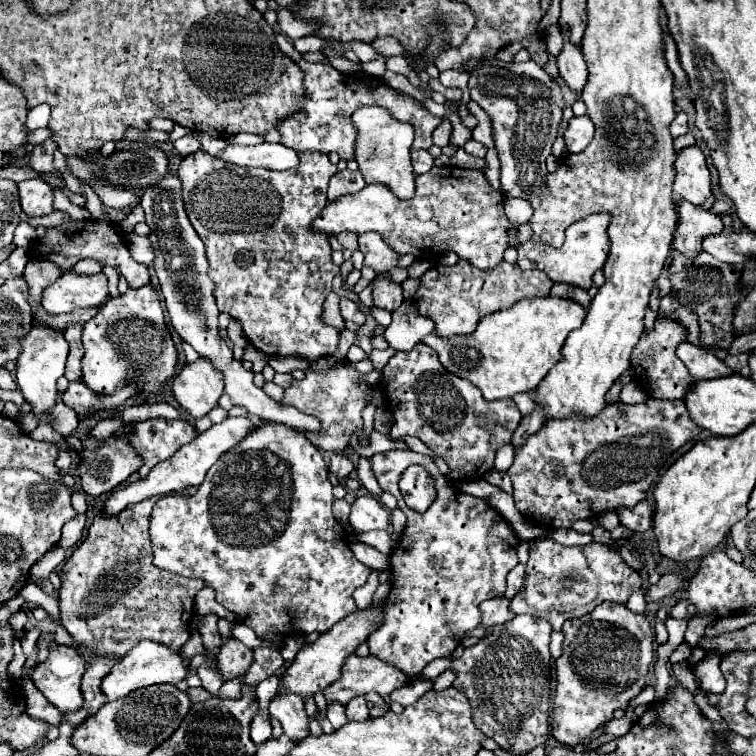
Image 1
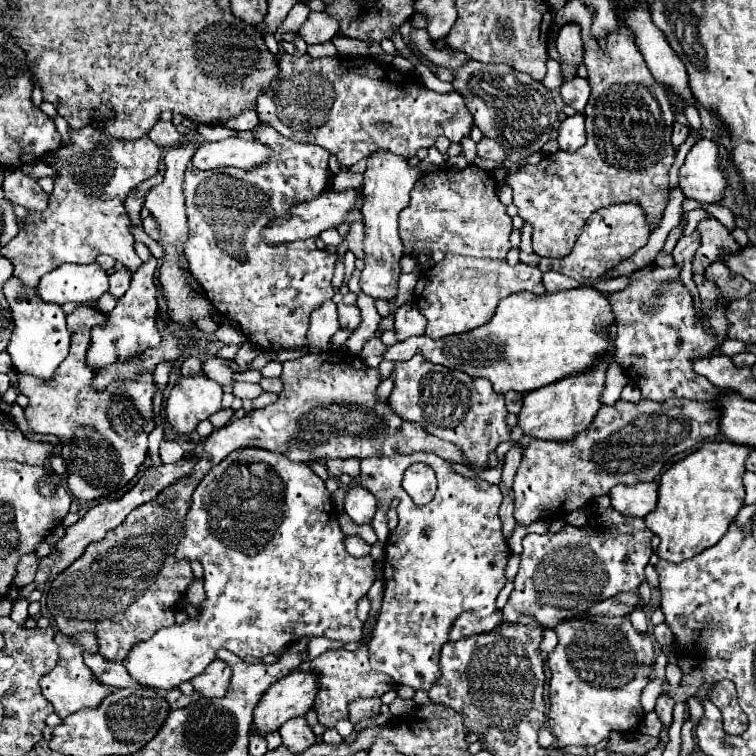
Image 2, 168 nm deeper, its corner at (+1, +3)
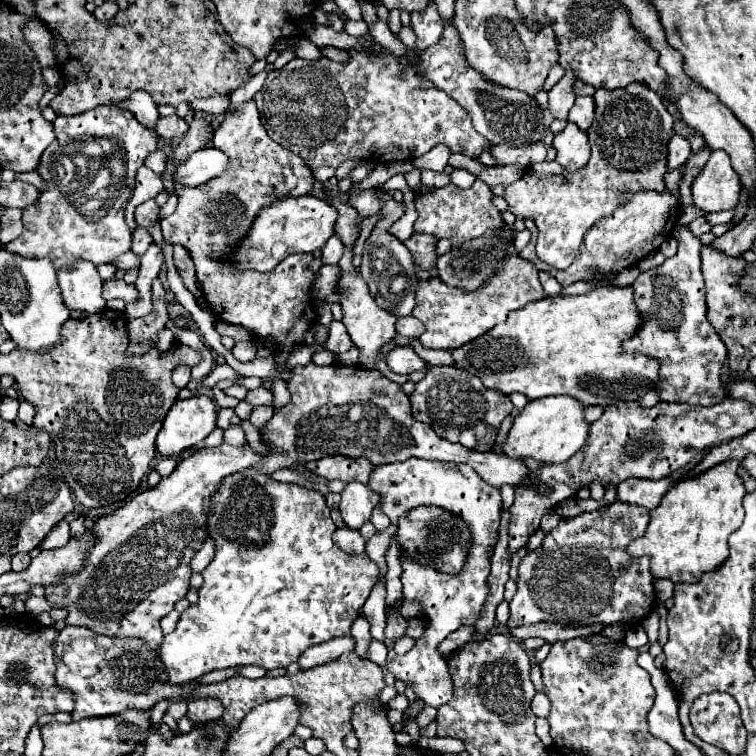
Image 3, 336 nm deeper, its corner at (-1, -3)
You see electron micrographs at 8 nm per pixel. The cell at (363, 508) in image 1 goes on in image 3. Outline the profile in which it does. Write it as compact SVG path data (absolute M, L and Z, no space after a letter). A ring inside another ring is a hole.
M347 483L341 493L339 511L347 527L359 529L365 521L369 521L373 507L379 503L379 495L363 483Z

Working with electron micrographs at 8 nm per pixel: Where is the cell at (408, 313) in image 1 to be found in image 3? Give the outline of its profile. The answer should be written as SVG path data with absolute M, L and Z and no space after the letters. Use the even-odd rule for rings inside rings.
M401 317L401 319L397 319L395 327L397 327L399 335L407 335L407 337L419 337L425 331L423 323L419 323L419 319L415 319L415 317Z

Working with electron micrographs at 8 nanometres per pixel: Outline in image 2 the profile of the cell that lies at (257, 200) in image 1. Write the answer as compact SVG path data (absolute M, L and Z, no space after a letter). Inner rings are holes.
M259 123L255 127L255 133L257 133L257 139L261 139L263 143L267 143L271 149L273 149L273 157L269 159L269 163L265 165L259 165L259 167L253 167L249 171L243 171L243 169L211 169L211 171L197 171L197 175L189 175L189 169L187 169L187 175L185 175L185 205L187 205L187 219L189 219L189 241L185 245L185 257L189 261L189 271L191 275L197 279L197 283L203 287L207 299L213 303L213 307L225 315L227 319L235 321L243 335L255 343L261 351L279 351L279 349L301 349L301 347L309 347L309 341L307 341L307 329L309 329L309 315L313 311L313 307L319 307L321 303L329 301L335 291L333 291L333 285L331 285L331 277L333 277L333 271L335 271L335 261L337 261L337 255L335 253L329 253L329 251L319 251L317 245L315 245L315 239L307 239L307 241L293 241L293 243L283 243L283 245L269 245L265 239L263 239L263 229L277 221L279 217L283 217L285 213L289 213L291 207L299 205L299 203L305 203L305 201L311 201L313 197L319 197L329 184L330 171L328 167L329 151L321 149L319 145L311 145L311 143L295 143L295 141L289 141L285 137L281 137L277 131L273 131L273 127L269 125L263 125Z

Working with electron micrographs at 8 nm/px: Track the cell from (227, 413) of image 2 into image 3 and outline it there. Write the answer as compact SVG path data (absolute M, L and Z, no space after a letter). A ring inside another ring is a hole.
M239 425L237 427L229 427L225 431L225 441L231 443L231 445L235 445L235 447L245 445L245 433L243 433L243 429Z

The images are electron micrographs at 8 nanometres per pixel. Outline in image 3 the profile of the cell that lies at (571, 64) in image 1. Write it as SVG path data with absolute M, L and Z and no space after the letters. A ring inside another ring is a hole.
M577 97L575 105L569 111L569 121L575 123L581 131L587 131L593 123L593 115L595 115L593 97Z

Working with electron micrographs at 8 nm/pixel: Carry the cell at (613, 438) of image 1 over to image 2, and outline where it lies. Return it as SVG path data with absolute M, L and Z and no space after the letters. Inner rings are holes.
M619 399L613 407L603 405L595 415L593 423L577 433L569 441L543 441L531 439L529 447L523 453L523 461L517 469L513 481L515 493L515 519L521 525L529 525L537 519L563 519L575 509L589 507L597 497L609 495L615 485L637 485L645 481L653 481L661 467L677 453L695 447L701 439L709 439L719 431L719 413L711 407L711 403L701 401L685 401L685 399L669 399L663 403L641 399L637 403L629 403Z

